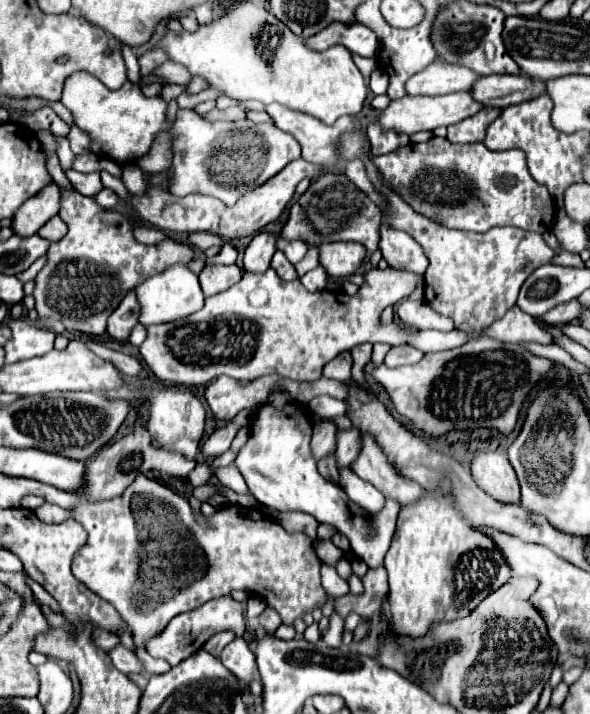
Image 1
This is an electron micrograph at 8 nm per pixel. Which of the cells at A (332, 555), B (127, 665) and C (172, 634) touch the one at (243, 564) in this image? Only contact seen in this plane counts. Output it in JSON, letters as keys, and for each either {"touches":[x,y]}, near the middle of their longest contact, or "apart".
{"A":{"touches":[316,552]},"B":{"touches":[140,662]},"C":{"touches":[171,620]}}

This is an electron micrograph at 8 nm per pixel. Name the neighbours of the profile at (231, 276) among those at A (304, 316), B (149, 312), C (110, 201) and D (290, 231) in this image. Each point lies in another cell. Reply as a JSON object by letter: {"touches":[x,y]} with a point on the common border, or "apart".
{"A":{"touches":[227,288]},"B":{"touches":[200,287]},"C":"apart","D":"apart"}

